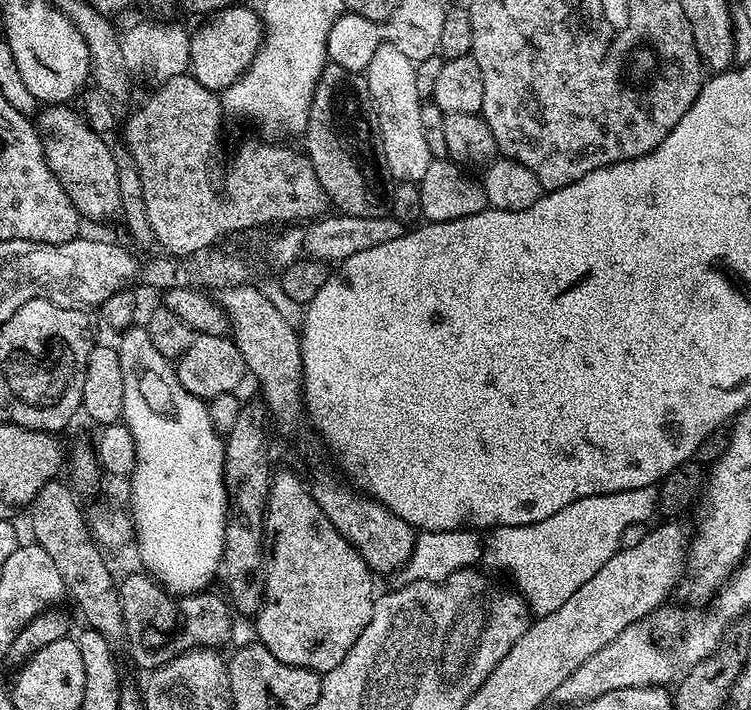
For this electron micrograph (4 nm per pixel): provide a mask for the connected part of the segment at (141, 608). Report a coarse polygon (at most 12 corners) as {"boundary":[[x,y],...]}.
{"boundary":[[143,570],[118,589],[126,648],[145,670],[232,636],[212,590],[181,595]]}

